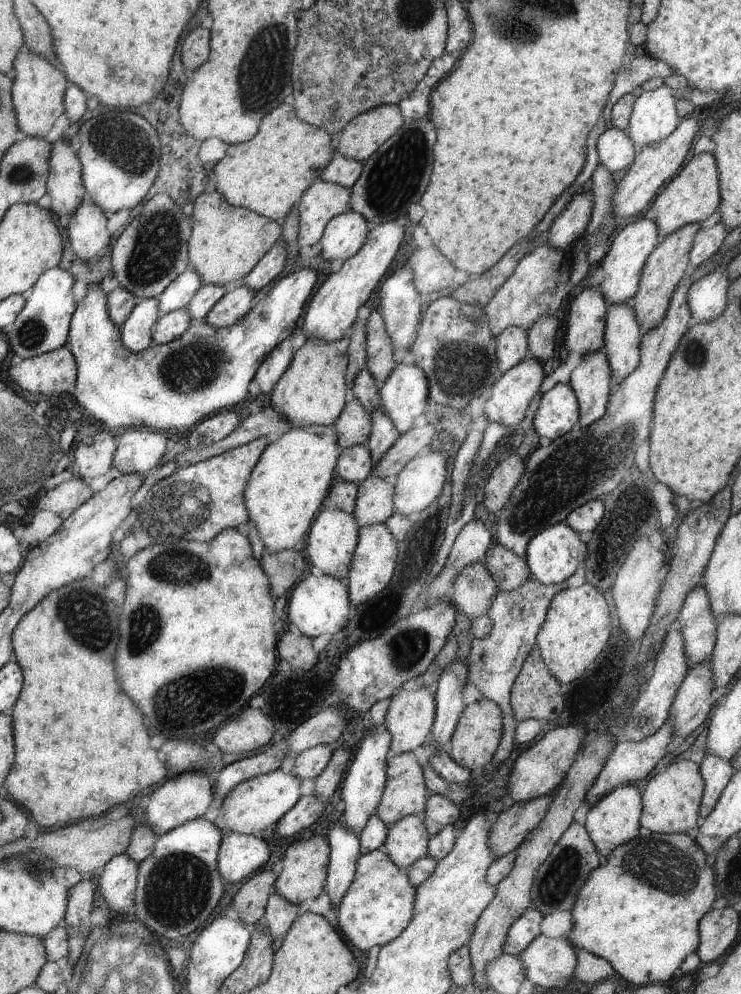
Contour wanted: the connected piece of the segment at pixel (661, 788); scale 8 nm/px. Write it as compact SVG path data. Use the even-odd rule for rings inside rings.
M690 760L671 764L664 772L652 776L644 788L645 812L642 812L641 826L652 833L687 833L701 822L703 794L704 782L699 764Z

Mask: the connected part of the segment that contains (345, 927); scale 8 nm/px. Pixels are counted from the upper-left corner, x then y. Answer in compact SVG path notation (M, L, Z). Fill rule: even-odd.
M380 849L361 855L357 860L356 878L347 891L347 895L338 906L340 932L346 940L362 950L370 951L373 947L382 947L405 932L406 926L414 919L416 887L408 875L390 856Z

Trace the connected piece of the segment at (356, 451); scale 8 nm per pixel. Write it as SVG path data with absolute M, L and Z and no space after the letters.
M364 445L344 448L337 471L340 479L359 485L373 473L373 462Z

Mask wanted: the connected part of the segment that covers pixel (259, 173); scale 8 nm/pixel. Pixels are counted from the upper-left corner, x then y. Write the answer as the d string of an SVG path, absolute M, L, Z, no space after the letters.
M292 103L279 104L264 116L260 130L252 139L228 147L226 156L217 162L212 172L216 188L231 205L280 220L331 163L330 140L330 133L325 128L299 118Z

